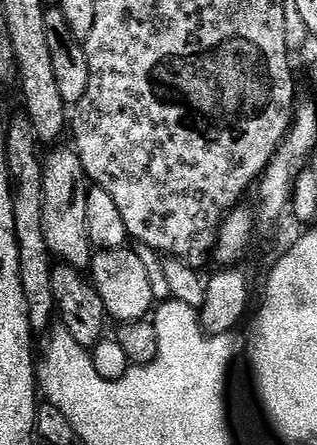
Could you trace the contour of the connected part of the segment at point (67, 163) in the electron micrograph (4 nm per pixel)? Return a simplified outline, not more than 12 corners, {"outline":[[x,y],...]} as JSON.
{"outline":[[74,149],[43,164],[45,240],[60,263],[87,268],[89,192]]}

